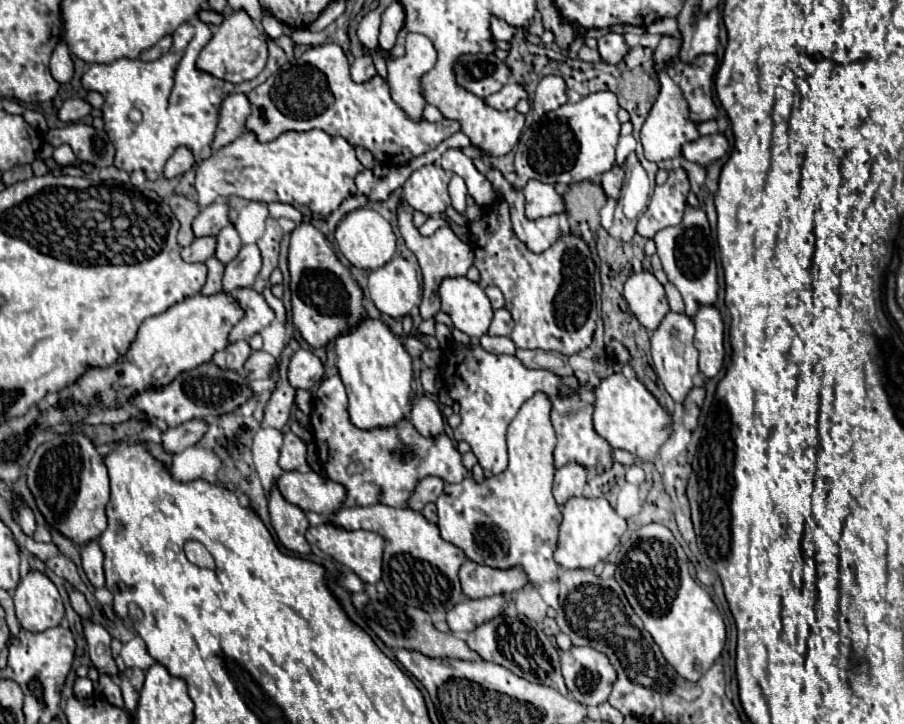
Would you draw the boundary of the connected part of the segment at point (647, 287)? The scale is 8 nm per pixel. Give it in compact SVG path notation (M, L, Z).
M651 271L633 273L625 283L623 297L627 299L637 321L651 333L659 327L659 321L663 321L663 317L669 313L663 287Z

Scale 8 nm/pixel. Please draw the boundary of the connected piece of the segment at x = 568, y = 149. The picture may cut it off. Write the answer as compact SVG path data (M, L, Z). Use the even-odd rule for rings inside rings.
M601 91L583 97L579 103L565 103L533 123L531 129L521 135L515 151L517 179L513 189L523 189L529 179L551 185L595 181L597 175L615 165L615 147L621 127L617 111L617 97L611 91Z

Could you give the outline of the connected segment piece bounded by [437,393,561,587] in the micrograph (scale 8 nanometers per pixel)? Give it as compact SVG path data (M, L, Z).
M543 393L525 401L507 429L507 471L499 477L485 479L483 483L475 483L467 477L457 485L445 485L437 499L437 527L445 541L459 547L465 557L475 563L479 563L481 549L483 565L495 569L523 569L531 587L555 581L559 571L553 553L559 539L561 509L551 495L555 473L553 449L557 439L549 421L549 411L551 403Z

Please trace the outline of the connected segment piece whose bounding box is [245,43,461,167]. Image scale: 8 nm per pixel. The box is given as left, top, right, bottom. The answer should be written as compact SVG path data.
M335 43L311 47L299 59L285 63L263 85L249 95L251 115L245 121L245 131L255 133L257 141L275 141L287 131L321 129L329 135L341 135L351 145L361 145L373 153L383 165L403 165L411 159L433 151L443 139L461 131L461 125L451 119L431 123L427 119L413 121L393 101L387 79L375 75L365 83L355 83L349 75L349 63L343 49Z

